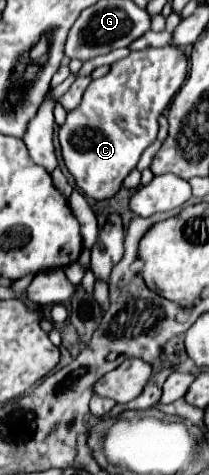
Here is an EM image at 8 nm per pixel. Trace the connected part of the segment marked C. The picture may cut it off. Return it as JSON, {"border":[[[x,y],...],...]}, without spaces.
{"border":[[[161,47],[161,49],[143,49],[143,51],[131,51],[125,59],[115,61],[111,65],[111,71],[95,79],[87,91],[83,93],[83,101],[67,113],[67,121],[59,127],[59,143],[61,143],[61,155],[69,169],[69,173],[75,177],[77,187],[83,191],[89,199],[111,199],[119,189],[123,179],[137,167],[137,161],[145,147],[149,147],[157,139],[157,119],[171,103],[173,95],[179,91],[183,81],[187,79],[187,59],[181,49],[177,47]]]}

